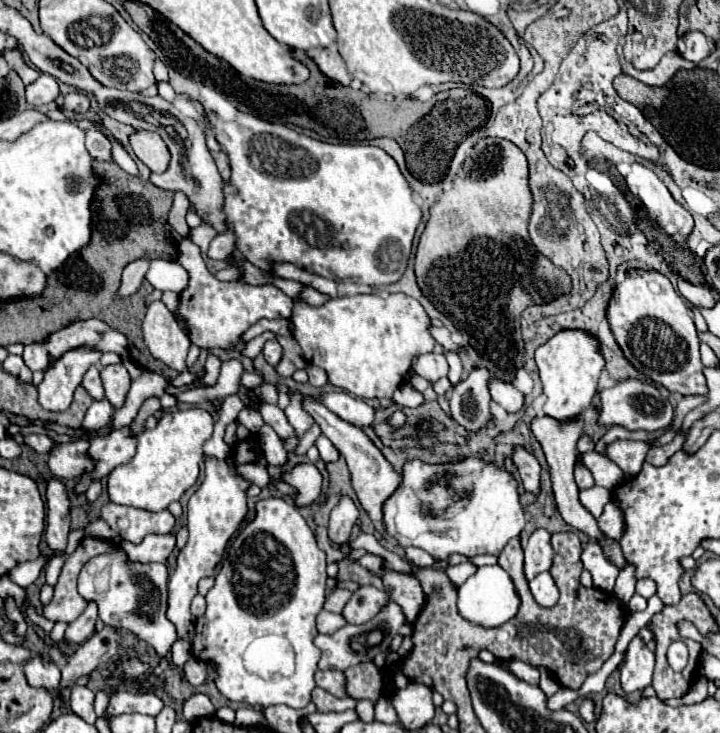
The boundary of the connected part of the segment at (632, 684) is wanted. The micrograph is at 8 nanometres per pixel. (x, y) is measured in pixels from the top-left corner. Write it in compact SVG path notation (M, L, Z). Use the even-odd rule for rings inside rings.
M640 635L630 641L620 673L624 691L642 691L650 685L654 673L654 653L646 647Z

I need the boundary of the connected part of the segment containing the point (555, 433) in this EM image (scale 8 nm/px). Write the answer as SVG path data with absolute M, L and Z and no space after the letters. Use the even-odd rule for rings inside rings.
M548 415L542 417L534 417L530 423L530 429L534 433L534 437L538 439L538 443L542 445L542 451L546 455L548 461L548 469L550 469L550 481L552 481L552 491L554 491L554 499L556 499L556 507L558 513L562 515L562 519L572 525L574 529L586 533L590 539L596 539L596 543L602 547L606 559L610 559L618 569L622 569L626 565L626 559L620 551L620 541L610 539L608 535L604 535L596 523L596 519L590 515L590 511L586 511L586 507L582 507L580 499L578 499L578 487L574 483L574 461L576 461L576 441L582 435L582 427L584 427L584 419L578 415L578 419L574 419L574 423L554 423L554 419L550 419Z

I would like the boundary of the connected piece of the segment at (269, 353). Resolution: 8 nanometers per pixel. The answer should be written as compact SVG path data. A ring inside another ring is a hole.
M268 341L268 343L264 345L264 351L262 351L262 355L264 355L266 363L270 363L270 365L276 365L276 363L280 361L280 357L282 357L282 347L278 345L278 341Z

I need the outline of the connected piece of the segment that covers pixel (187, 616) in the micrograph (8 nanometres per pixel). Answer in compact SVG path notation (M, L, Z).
M208 457L206 459L206 477L198 491L188 501L188 543L182 547L178 559L176 559L176 571L168 581L168 619L174 623L178 637L194 643L196 637L196 617L190 613L190 603L194 595L198 593L198 581L202 577L214 575L214 569L218 561L222 559L222 553L226 549L226 543L242 523L246 515L246 489L248 481L240 479L224 461Z

